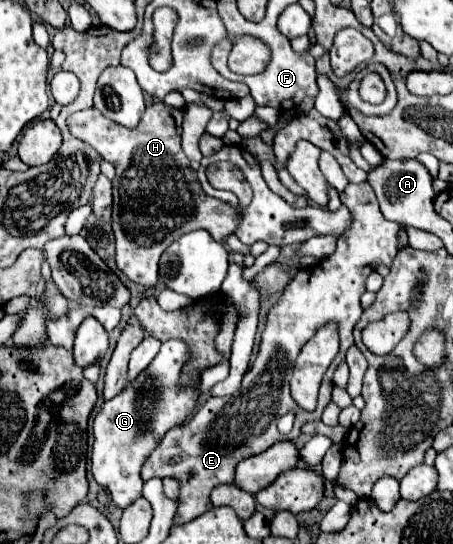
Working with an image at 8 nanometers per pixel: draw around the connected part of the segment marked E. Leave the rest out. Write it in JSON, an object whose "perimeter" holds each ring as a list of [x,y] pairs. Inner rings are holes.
{"perimeter":[[[367,181],[357,185],[349,183],[341,193],[341,203],[347,205],[353,213],[351,229],[337,239],[337,251],[331,257],[323,259],[321,265],[315,265],[313,269],[301,269],[283,291],[279,303],[269,311],[267,327],[261,337],[261,353],[243,375],[241,389],[231,397],[211,397],[197,411],[197,415],[193,415],[191,421],[177,425],[169,433],[165,433],[165,437],[157,443],[153,453],[143,463],[141,478],[144,482],[152,477],[165,475],[179,481],[179,509],[175,513],[173,525],[189,523],[209,511],[213,507],[209,499],[211,489],[223,483],[233,483],[235,467],[241,459],[263,453],[271,445],[285,439],[285,435],[281,437],[281,433],[277,431],[277,417],[281,417],[289,409],[295,409],[295,427],[287,435],[287,441],[293,441],[299,437],[301,425],[321,419],[323,409],[327,407],[327,403],[331,403],[331,377],[337,365],[345,361],[347,349],[353,345],[351,331],[363,311],[359,299],[365,293],[365,277],[379,265],[379,261],[393,263],[393,257],[399,251],[397,245],[401,233],[401,227],[395,221],[385,221],[377,205],[377,197]],[[327,321],[335,321],[339,325],[341,349],[321,383],[315,411],[305,413],[305,409],[301,409],[291,399],[289,377],[301,345],[305,345],[313,337],[315,329],[319,329]]]}

